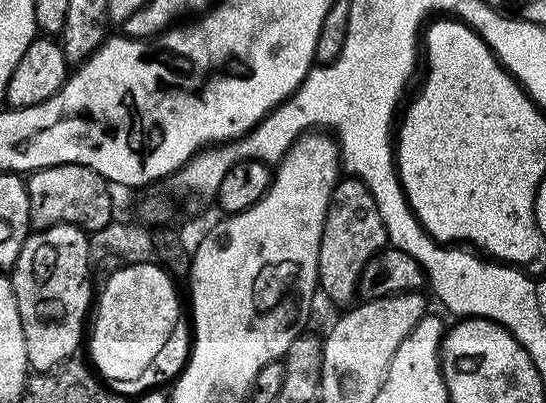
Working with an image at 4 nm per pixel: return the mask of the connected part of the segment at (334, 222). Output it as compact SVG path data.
M357 178L339 179L338 184L332 190L332 198L324 218L324 234L320 238L318 283L321 295L326 295L334 304L349 305L355 299L358 279L362 277L364 266L377 252L381 252L383 248L387 247L387 244L386 227L380 218L376 198L372 198L366 183Z

